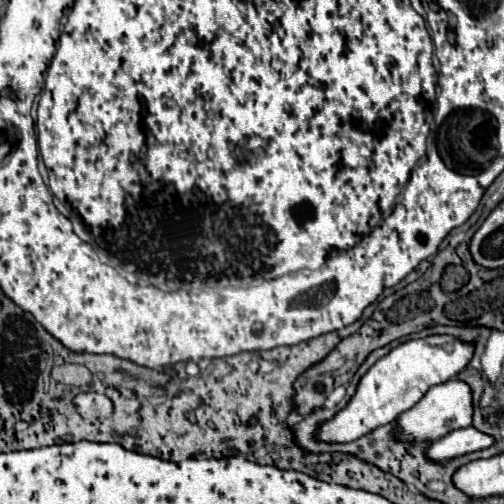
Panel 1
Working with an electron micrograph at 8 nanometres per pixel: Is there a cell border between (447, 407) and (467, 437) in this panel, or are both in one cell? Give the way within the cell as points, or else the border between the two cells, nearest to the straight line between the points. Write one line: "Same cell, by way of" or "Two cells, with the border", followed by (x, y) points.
Two cells, with the border (430, 442), (443, 439), (443, 437), (447, 436), (450, 432), (459, 431), (460, 428), (467, 428), (468, 426), (472, 425)

